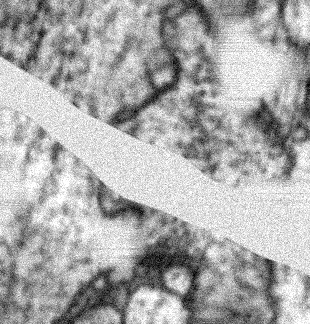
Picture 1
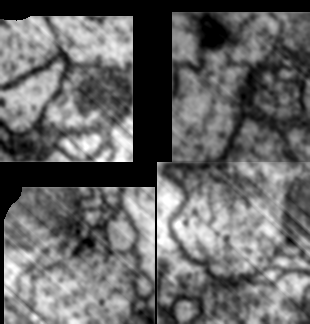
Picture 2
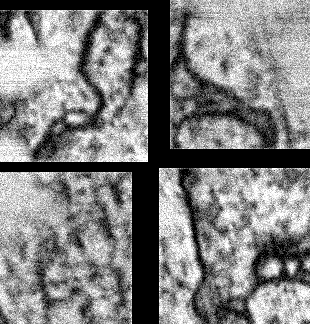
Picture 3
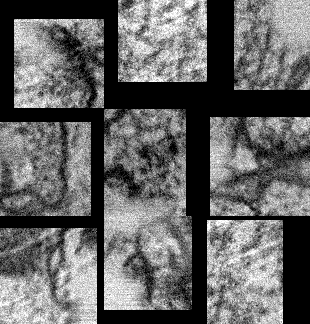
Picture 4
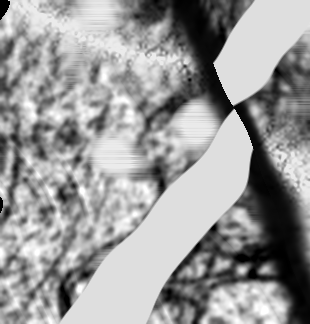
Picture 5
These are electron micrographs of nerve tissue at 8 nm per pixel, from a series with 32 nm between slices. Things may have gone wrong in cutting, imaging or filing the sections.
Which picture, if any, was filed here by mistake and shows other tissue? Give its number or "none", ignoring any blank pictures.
2

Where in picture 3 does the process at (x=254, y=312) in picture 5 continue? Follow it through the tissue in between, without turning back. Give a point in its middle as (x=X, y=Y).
(x=284, y=308)

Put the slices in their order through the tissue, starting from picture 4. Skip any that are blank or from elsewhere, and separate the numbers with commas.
4, 1, 3, 5

